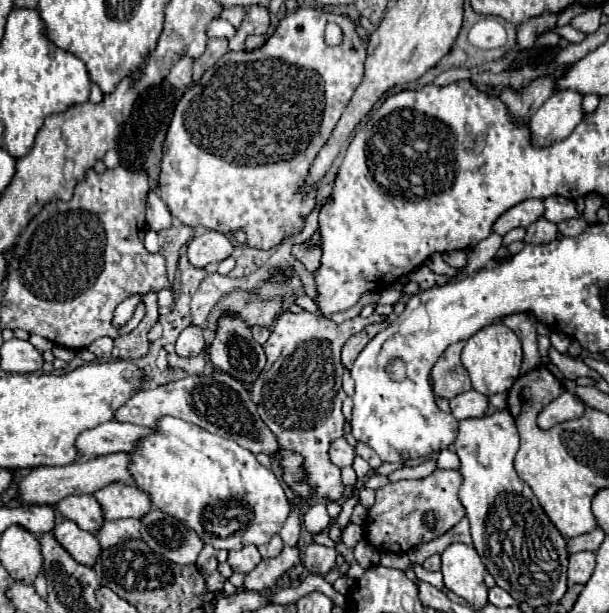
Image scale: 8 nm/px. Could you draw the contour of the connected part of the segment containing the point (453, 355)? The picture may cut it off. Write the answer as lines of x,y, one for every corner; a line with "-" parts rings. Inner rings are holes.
464,341
452,343
432,369
432,391
436,397
452,399
464,391
470,391
470,377
460,361

